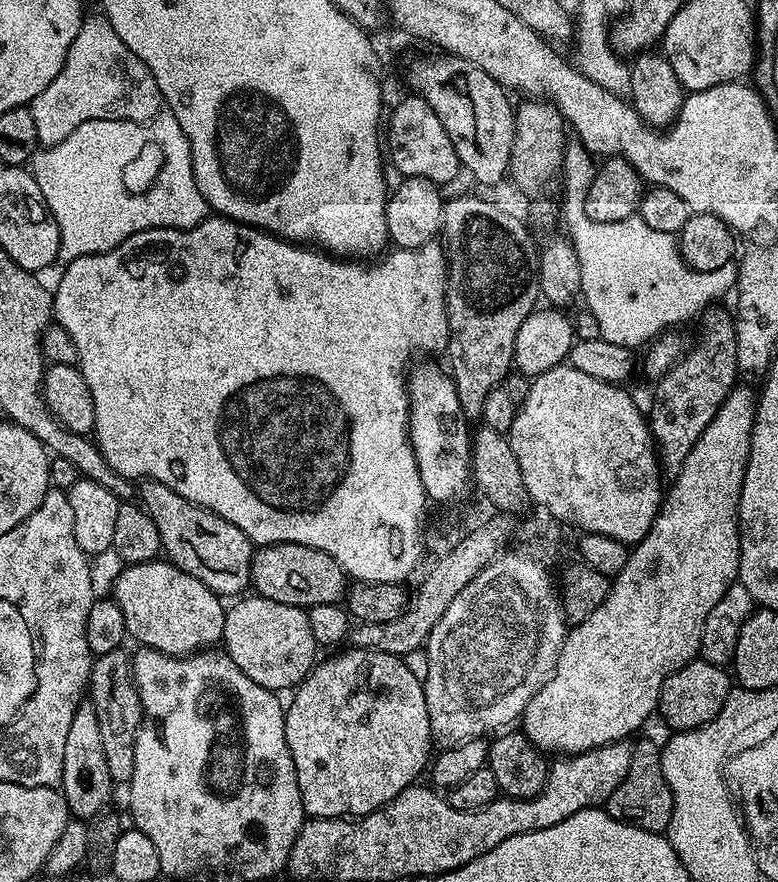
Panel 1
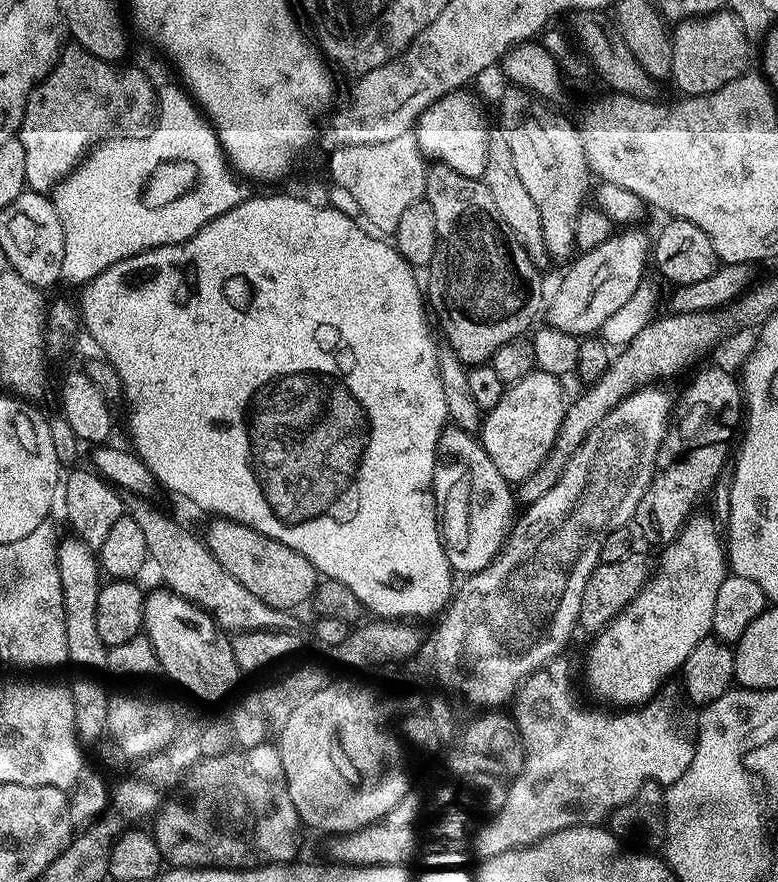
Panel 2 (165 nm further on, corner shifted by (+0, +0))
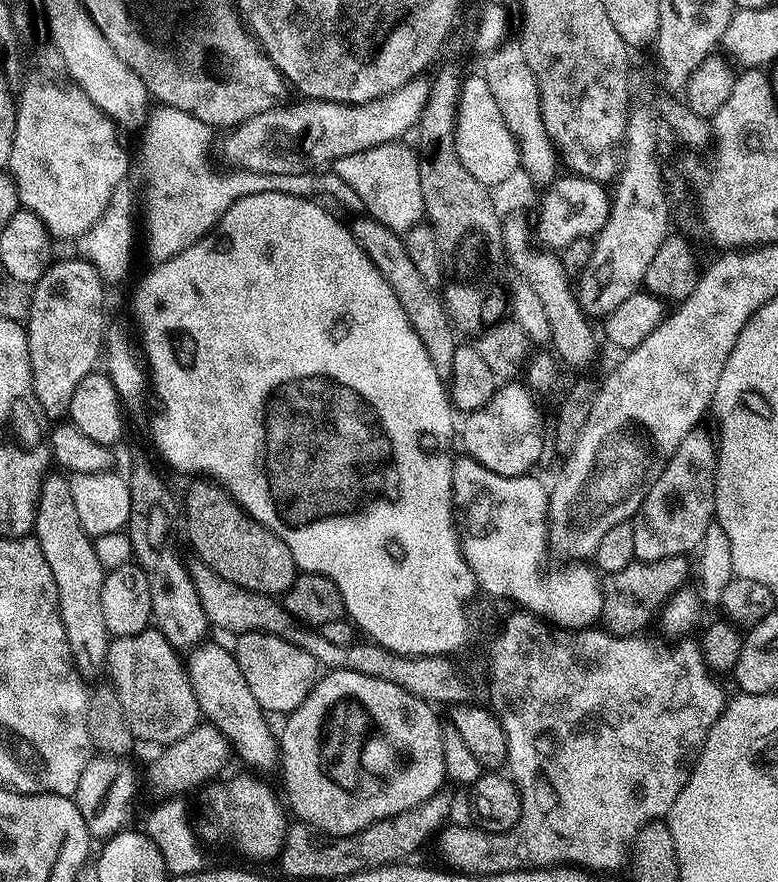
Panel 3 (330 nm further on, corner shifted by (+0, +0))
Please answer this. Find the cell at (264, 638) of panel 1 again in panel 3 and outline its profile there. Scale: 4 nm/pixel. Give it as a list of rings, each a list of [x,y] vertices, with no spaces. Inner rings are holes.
[[[242,632],[235,640],[238,670],[242,670],[242,678],[246,678],[250,694],[258,698],[258,706],[262,706],[265,714],[287,714],[302,706],[318,679],[318,665],[313,656],[269,632]]]

